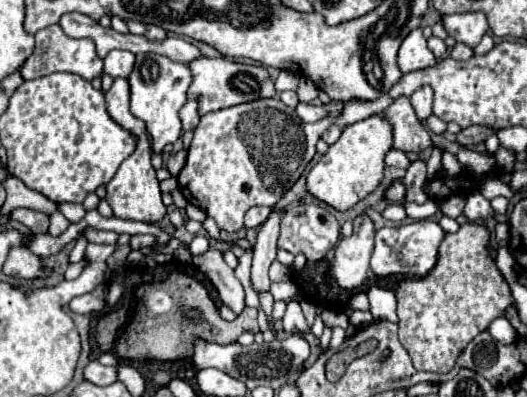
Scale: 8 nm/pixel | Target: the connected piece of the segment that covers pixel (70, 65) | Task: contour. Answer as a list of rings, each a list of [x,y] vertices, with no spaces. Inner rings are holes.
[[[58,24],[38,30],[34,34],[34,38],[36,38],[36,50],[26,58],[26,62],[20,70],[24,80],[34,80],[34,78],[54,74],[54,72],[72,72],[72,74],[78,74],[84,80],[92,82],[92,78],[102,74],[100,72],[102,60],[96,56],[96,48],[94,48],[92,40],[72,40],[62,32],[62,28]]]

